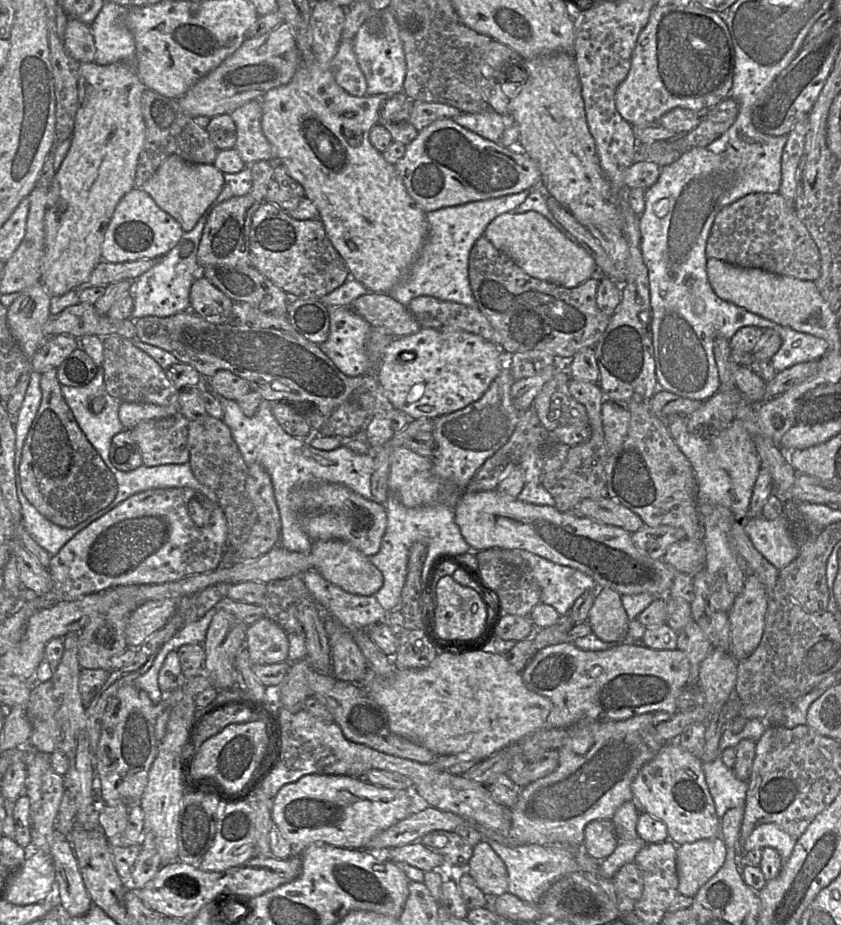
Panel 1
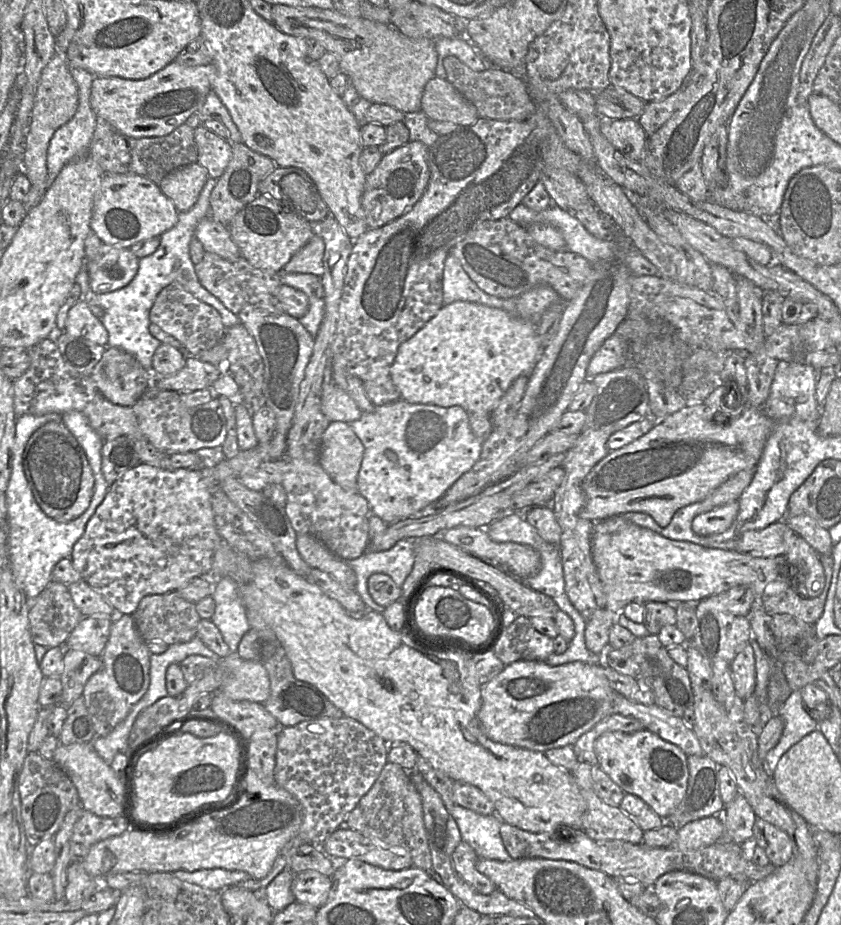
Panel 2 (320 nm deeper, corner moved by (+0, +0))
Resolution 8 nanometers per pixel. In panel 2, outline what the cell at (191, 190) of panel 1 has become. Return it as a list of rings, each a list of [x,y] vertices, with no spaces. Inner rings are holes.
[[[195,162],[171,171],[158,186],[178,212],[184,212],[194,206],[208,178],[206,168]]]

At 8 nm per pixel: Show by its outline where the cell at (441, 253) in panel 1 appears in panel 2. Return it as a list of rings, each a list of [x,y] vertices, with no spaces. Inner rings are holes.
[[[450,254],[444,262],[442,281],[444,305],[456,301],[465,301],[499,308],[518,317],[518,314],[514,313],[514,310],[516,310],[515,299],[499,301],[498,297],[482,291],[475,282],[471,280],[457,258]]]

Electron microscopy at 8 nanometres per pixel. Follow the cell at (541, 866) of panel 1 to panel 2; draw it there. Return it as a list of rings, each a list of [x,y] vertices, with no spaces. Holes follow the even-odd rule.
[[[455,805],[449,814],[458,825],[461,840],[469,844],[479,858],[508,861],[508,854],[501,835],[503,822],[497,815],[482,815]]]

